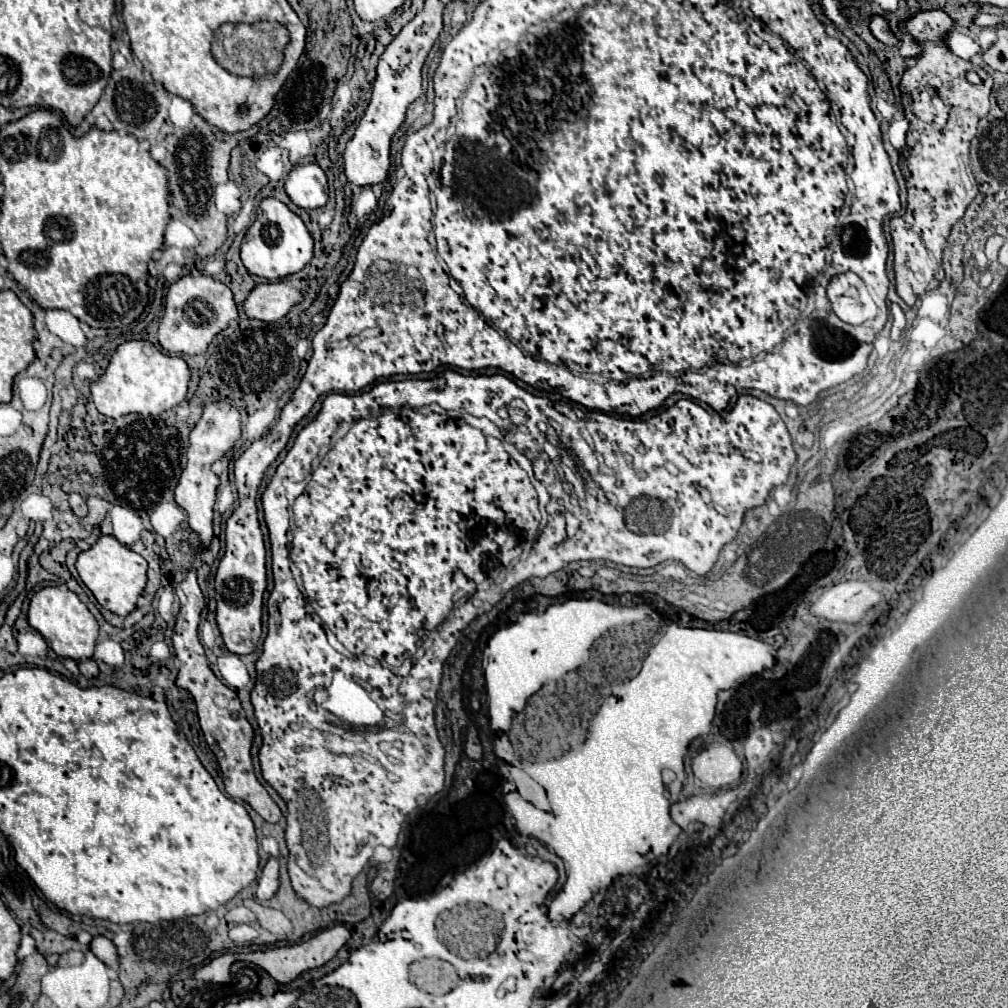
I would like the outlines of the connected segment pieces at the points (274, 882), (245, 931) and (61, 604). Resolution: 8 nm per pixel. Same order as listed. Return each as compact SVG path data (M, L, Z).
M270 858L268 864L264 866L262 870L262 878L258 880L258 892L256 892L256 898L258 900L270 900L274 898L278 886L280 886L280 880L278 880L278 860L276 858Z
M236 924L232 930L230 930L230 938L236 942L236 944L244 944L248 942L248 938L254 938L254 932L248 924Z
M48 586L34 594L28 610L28 622L32 628L36 628L50 644L50 648L62 656L72 658L76 662L88 660L94 654L96 638L98 638L98 622L86 608L86 604L80 602L80 598L60 586Z

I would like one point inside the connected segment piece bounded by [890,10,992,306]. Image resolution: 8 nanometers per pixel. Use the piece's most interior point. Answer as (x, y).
(944, 109)

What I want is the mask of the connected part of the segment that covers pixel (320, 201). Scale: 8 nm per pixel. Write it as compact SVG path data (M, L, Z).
M318 164L292 168L286 180L286 194L304 210L324 206L328 202L328 180L324 170Z

